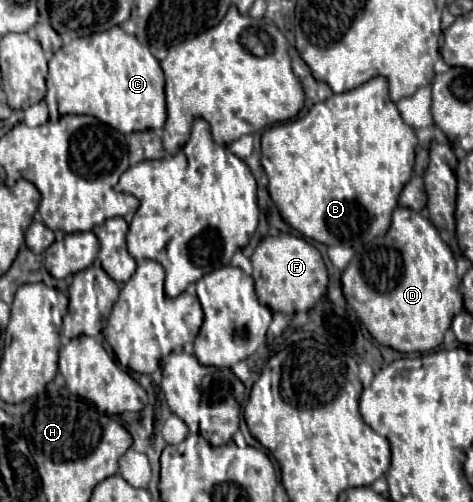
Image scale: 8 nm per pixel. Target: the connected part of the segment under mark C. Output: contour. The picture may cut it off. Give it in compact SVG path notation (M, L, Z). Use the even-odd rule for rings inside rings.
M126 21L122 29L112 27L104 33L74 39L54 53L48 63L44 98L49 119L56 121L61 115L74 113L92 115L120 133L164 127L166 103L160 63L150 49L142 45L144 39L140 37L140 28L136 24ZM134 33L136 35L132 37Z

